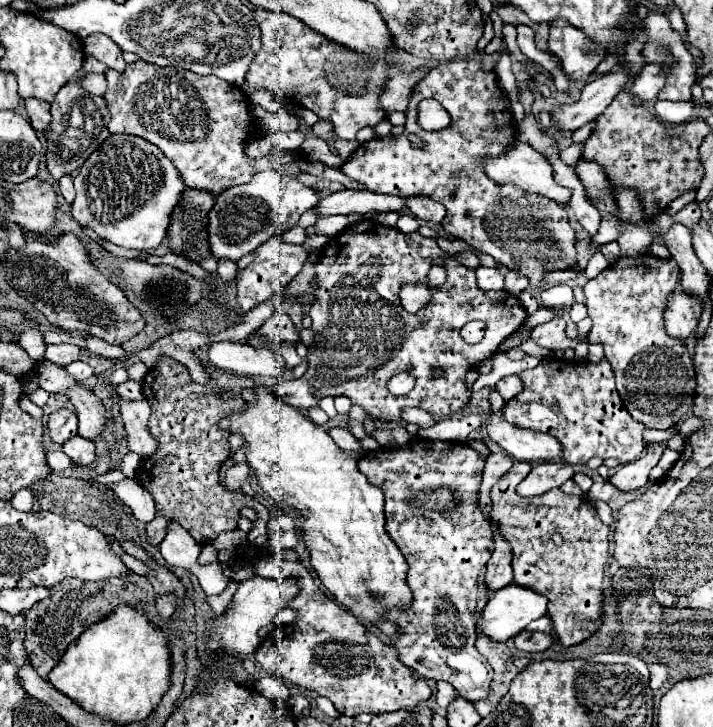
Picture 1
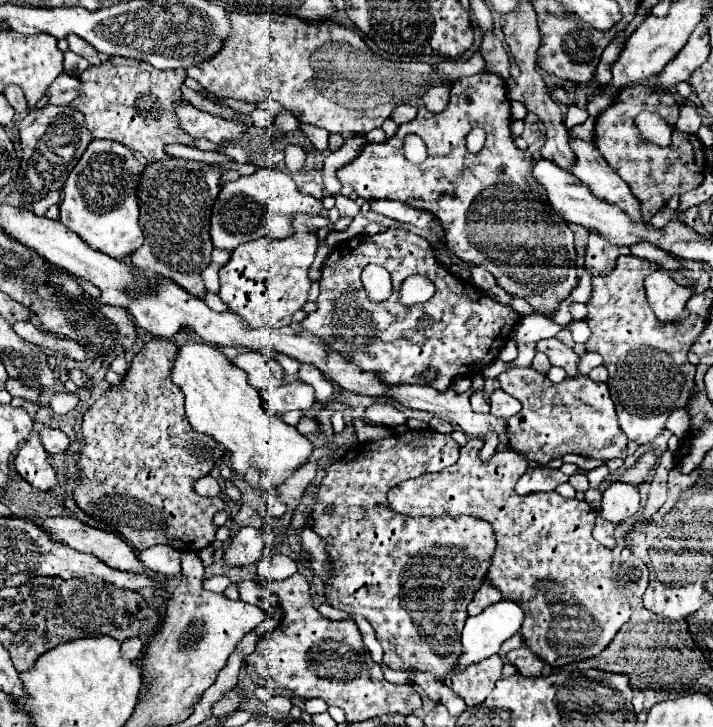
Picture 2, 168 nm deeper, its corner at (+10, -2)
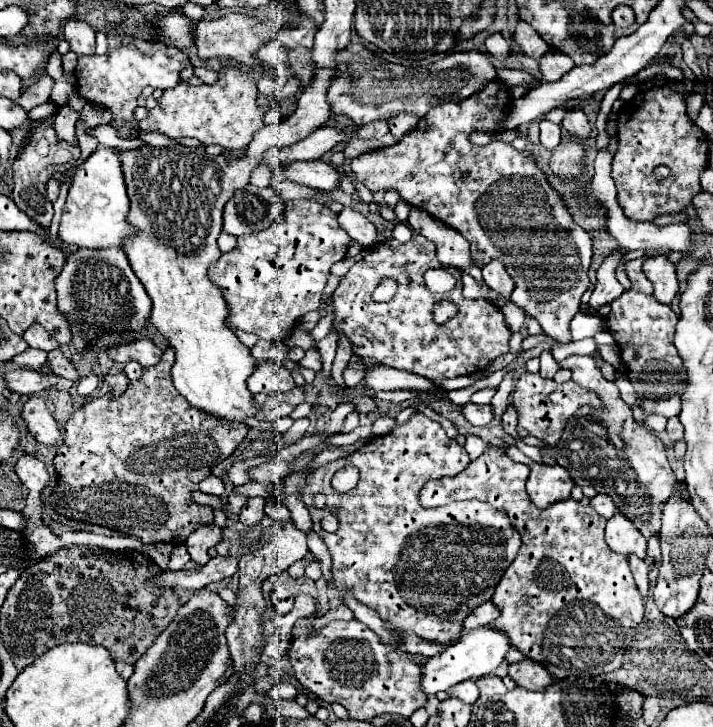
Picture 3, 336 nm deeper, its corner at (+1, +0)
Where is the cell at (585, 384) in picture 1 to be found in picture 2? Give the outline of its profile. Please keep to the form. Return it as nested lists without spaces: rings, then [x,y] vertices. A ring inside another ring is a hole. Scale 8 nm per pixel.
[[[512,368],[498,376],[500,388],[522,402],[522,410],[512,416],[506,426],[508,446],[524,454],[528,460],[548,464],[564,454],[586,454],[590,458],[626,458],[626,434],[618,428],[614,402],[608,386],[578,376],[576,380],[564,378],[560,384],[550,382],[534,368]]]

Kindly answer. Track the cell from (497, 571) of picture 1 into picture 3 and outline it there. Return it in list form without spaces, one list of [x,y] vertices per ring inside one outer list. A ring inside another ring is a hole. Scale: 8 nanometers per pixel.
[[[485,602],[485,604],[477,606],[477,608],[465,618],[463,626],[465,626],[465,630],[471,630],[471,628],[481,626],[481,624],[491,624],[491,622],[495,622],[497,618],[499,618],[499,610],[495,608],[495,604],[493,604],[493,602]]]

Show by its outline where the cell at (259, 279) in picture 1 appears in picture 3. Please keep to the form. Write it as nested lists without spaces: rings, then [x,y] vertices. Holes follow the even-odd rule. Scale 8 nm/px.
[[[291,200],[287,202],[283,222],[271,224],[267,230],[257,234],[239,236],[237,246],[209,266],[209,280],[223,292],[227,304],[233,308],[227,322],[229,328],[239,328],[271,342],[285,340],[307,312],[319,308],[329,268],[333,262],[345,258],[349,240],[351,238],[337,222],[337,214],[315,200]]]

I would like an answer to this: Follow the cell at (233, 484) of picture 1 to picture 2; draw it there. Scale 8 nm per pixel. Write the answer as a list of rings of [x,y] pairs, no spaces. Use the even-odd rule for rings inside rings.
[[[204,476],[204,478],[196,480],[196,482],[194,482],[194,490],[196,490],[200,496],[210,496],[210,498],[214,498],[214,496],[220,494],[220,486],[218,486],[216,478],[212,478],[212,476]]]

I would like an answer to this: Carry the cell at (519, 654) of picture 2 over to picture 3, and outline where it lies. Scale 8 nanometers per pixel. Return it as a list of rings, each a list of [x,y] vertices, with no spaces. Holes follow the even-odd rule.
[[[529,658],[509,664],[509,676],[517,682],[517,686],[527,690],[543,690],[553,682],[551,674],[547,674],[547,668],[539,666],[539,662],[531,662]]]

